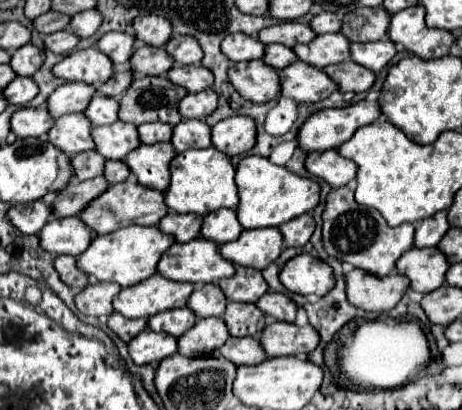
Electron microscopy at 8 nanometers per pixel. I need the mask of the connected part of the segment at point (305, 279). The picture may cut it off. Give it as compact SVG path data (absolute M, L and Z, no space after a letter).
M309 253L289 259L283 265L279 279L283 287L291 293L317 295L317 297L323 297L335 285L331 267Z

